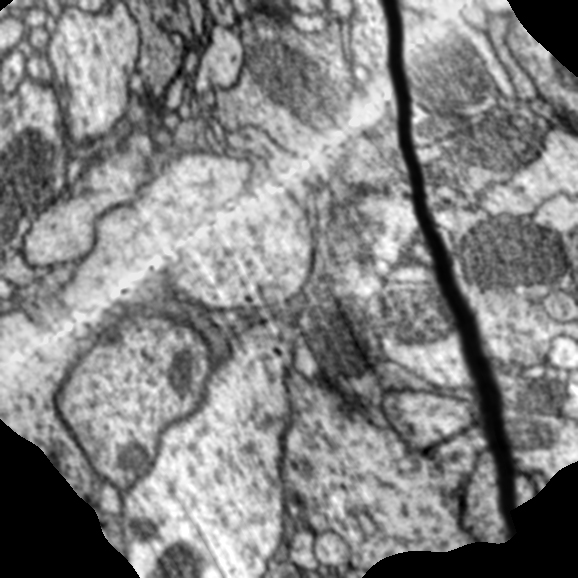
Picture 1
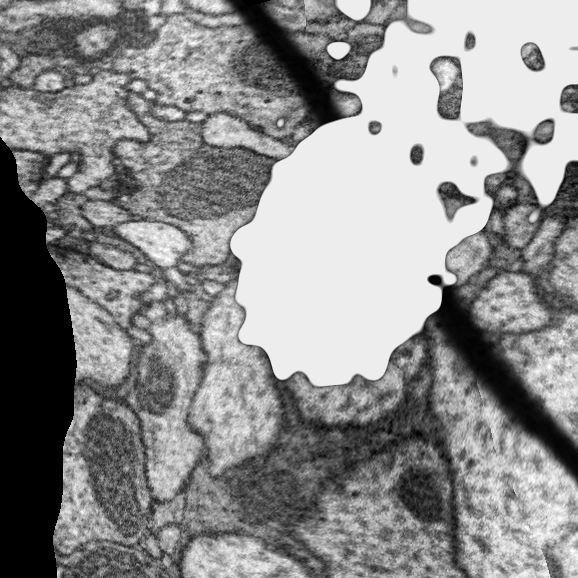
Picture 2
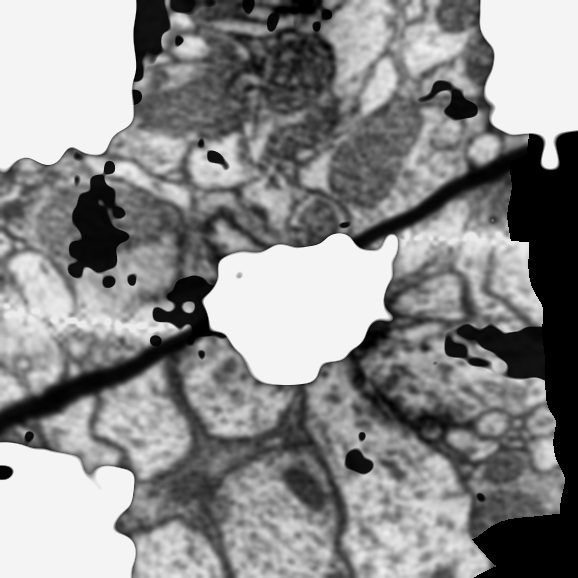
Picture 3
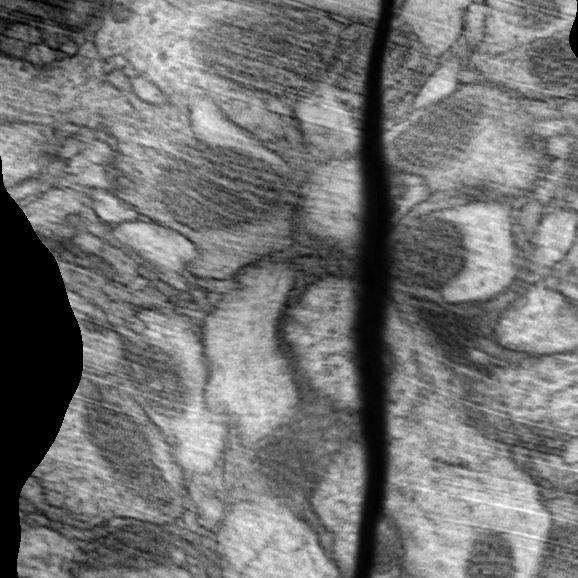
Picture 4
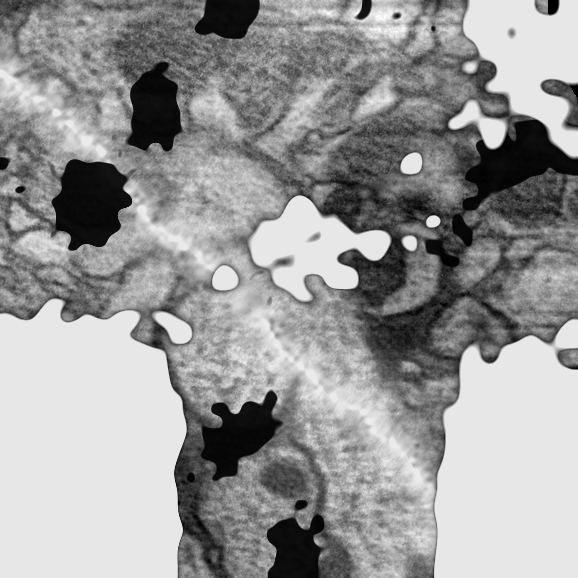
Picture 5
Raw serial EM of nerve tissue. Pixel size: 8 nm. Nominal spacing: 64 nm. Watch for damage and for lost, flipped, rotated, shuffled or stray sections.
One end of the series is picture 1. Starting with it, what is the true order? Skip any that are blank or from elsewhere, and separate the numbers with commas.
1, 3, 2, 4, 5

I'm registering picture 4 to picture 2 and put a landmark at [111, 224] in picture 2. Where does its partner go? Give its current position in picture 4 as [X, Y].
[118, 220]

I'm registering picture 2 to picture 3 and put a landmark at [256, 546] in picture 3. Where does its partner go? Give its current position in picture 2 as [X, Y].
[372, 576]

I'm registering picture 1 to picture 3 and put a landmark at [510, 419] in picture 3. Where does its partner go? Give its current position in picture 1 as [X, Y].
[347, 558]

